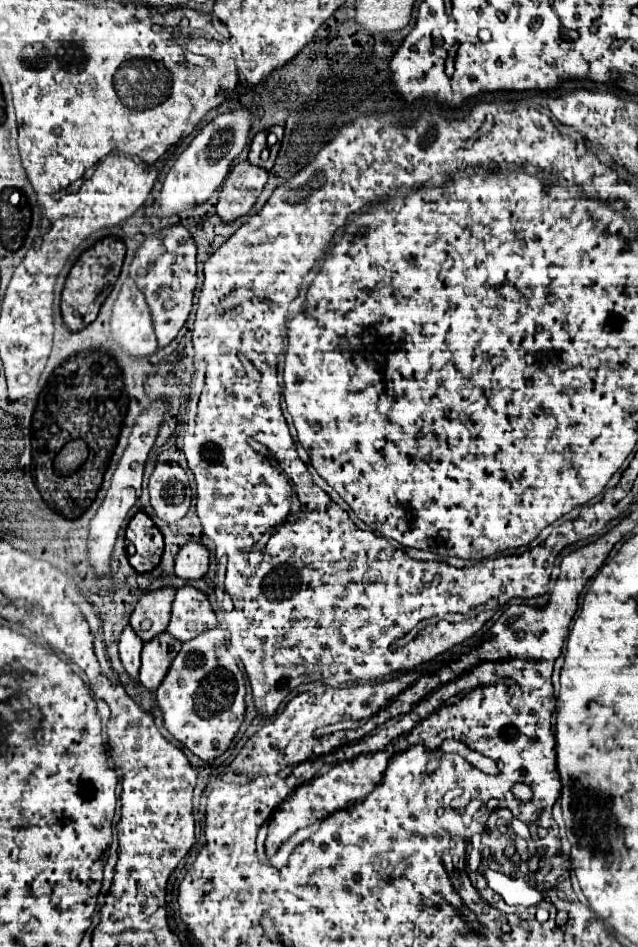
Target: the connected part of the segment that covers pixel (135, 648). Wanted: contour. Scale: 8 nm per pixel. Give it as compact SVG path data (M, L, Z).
M125 627L125 631L121 633L121 639L119 639L119 657L121 657L123 667L131 679L139 677L141 649L143 649L141 639L137 639L137 635L131 627Z

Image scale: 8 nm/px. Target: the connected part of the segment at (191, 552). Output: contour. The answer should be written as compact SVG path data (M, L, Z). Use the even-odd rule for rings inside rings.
M187 543L175 557L175 575L185 581L201 579L209 567L209 551L201 543Z

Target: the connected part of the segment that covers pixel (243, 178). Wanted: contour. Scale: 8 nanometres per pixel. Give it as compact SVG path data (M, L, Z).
M253 147L253 151L249 153L251 163L259 165L259 167L253 167L249 163L237 163L229 171L229 175L221 187L219 203L217 203L217 215L223 223L233 223L235 219L247 215L249 209L255 205L257 197L261 195L261 191L267 183L265 169L271 169L271 163L267 163L261 157L261 149L263 147Z

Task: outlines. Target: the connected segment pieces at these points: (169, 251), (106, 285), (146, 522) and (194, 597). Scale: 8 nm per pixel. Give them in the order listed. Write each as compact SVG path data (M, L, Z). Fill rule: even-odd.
M175 225L163 231L157 231L145 239L137 249L137 255L131 263L131 279L137 283L145 301L149 303L153 327L157 335L159 349L167 347L183 327L193 305L193 291L197 285L195 275L195 241L183 225Z
M105 237L105 239L97 241L91 249L87 249L77 259L77 263L73 265L73 269L67 275L67 283L65 283L63 297L61 297L63 323L71 333L77 333L77 331L81 331L93 323L93 319L99 313L101 303L105 301L105 297L111 291L111 279L115 283L115 279L121 271L123 257L125 257L125 245L115 237Z
M143 511L135 513L127 525L125 551L131 567L137 573L149 573L161 561L163 535Z
M193 585L179 587L175 593L167 633L179 641L189 641L213 627L217 627L217 619L207 597Z

